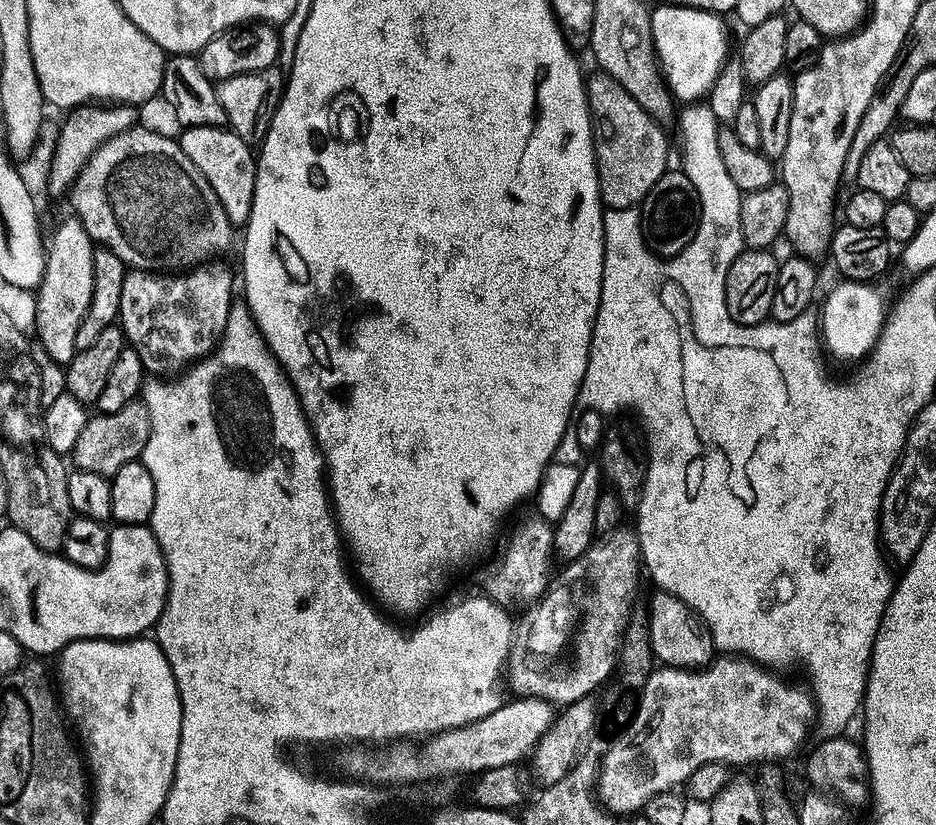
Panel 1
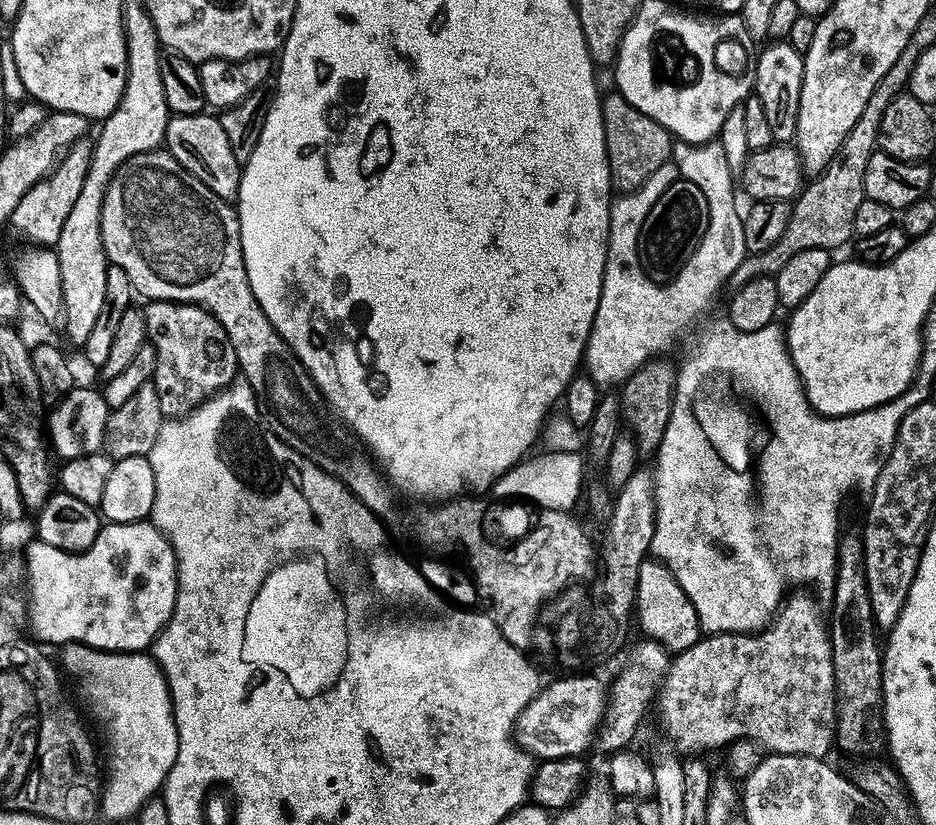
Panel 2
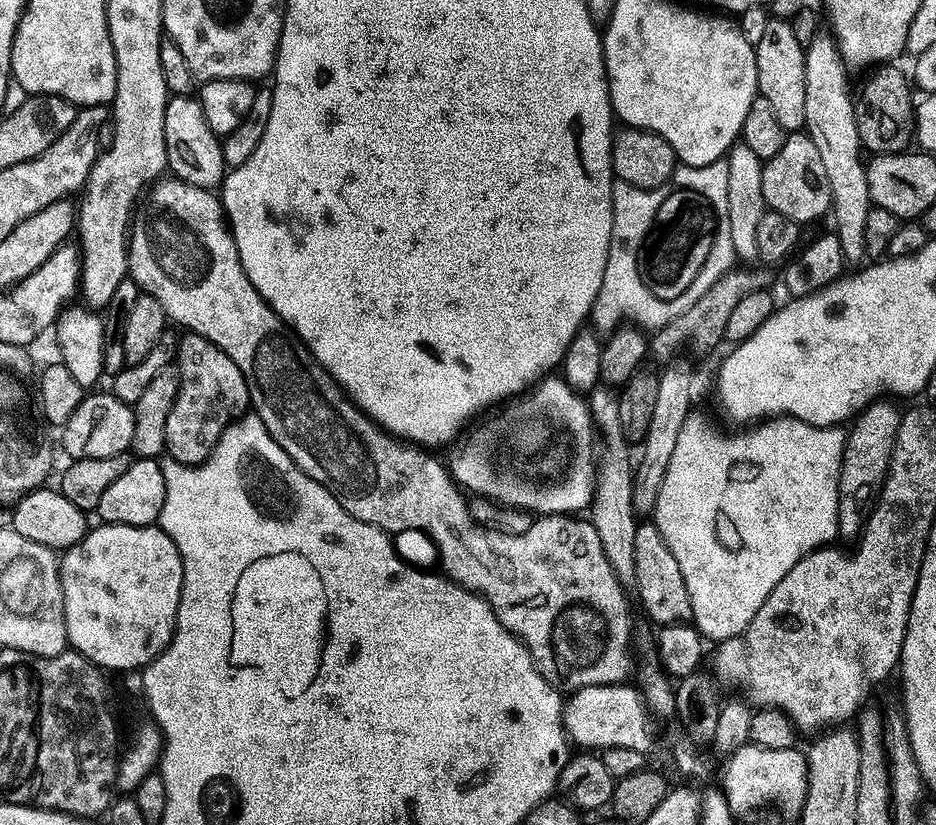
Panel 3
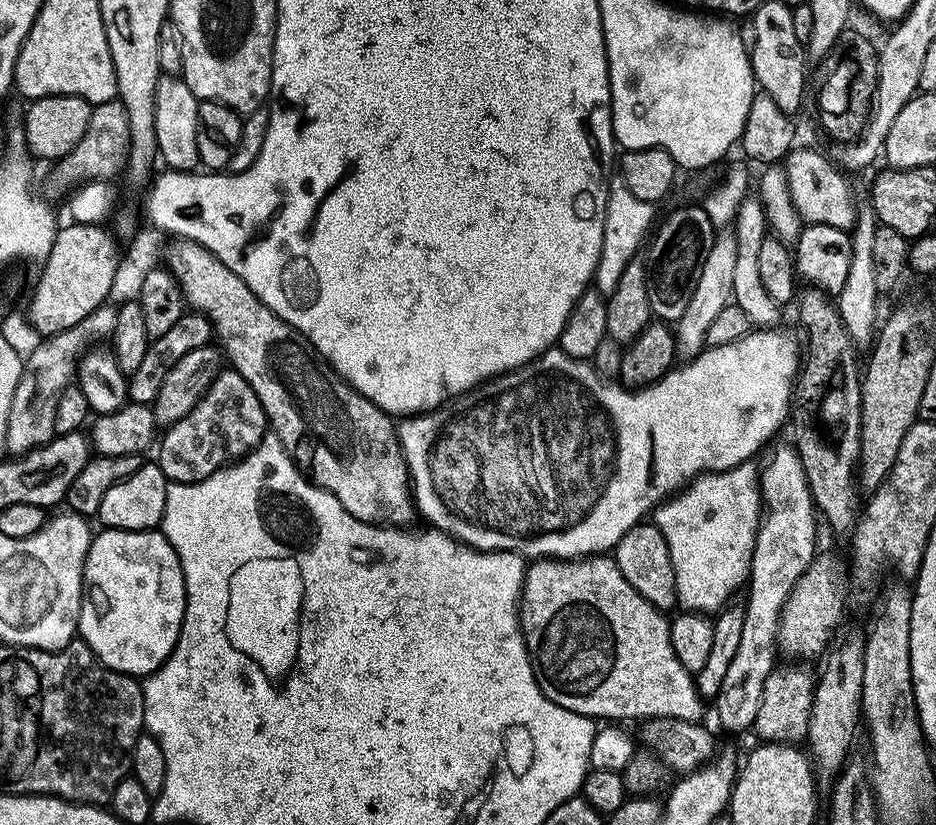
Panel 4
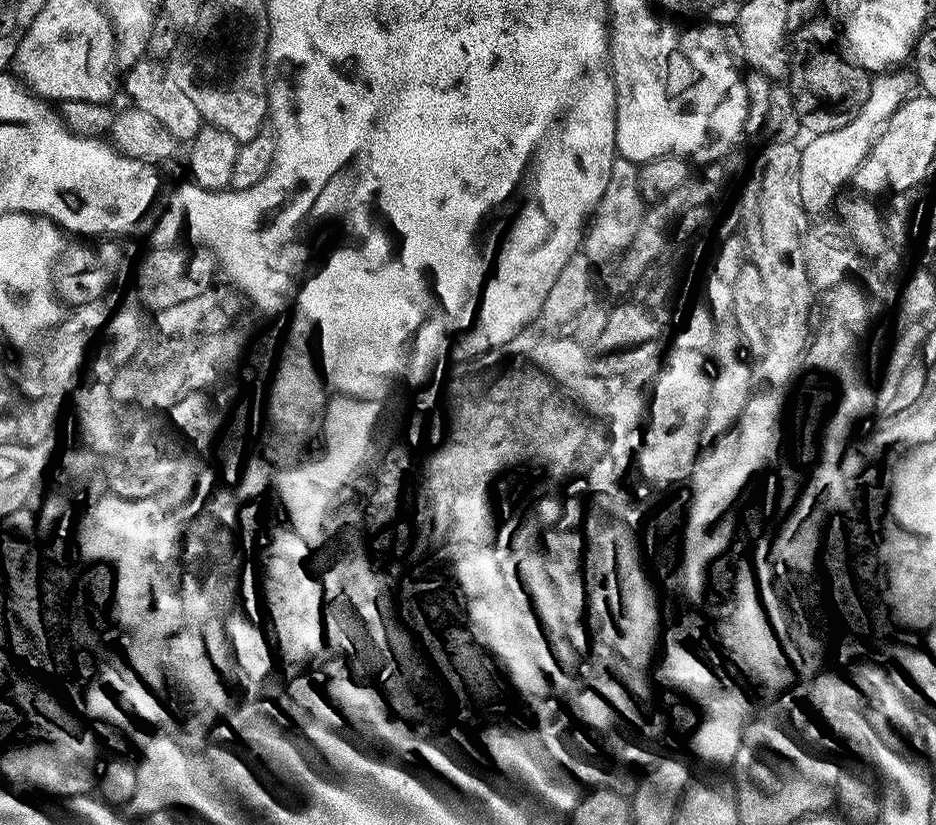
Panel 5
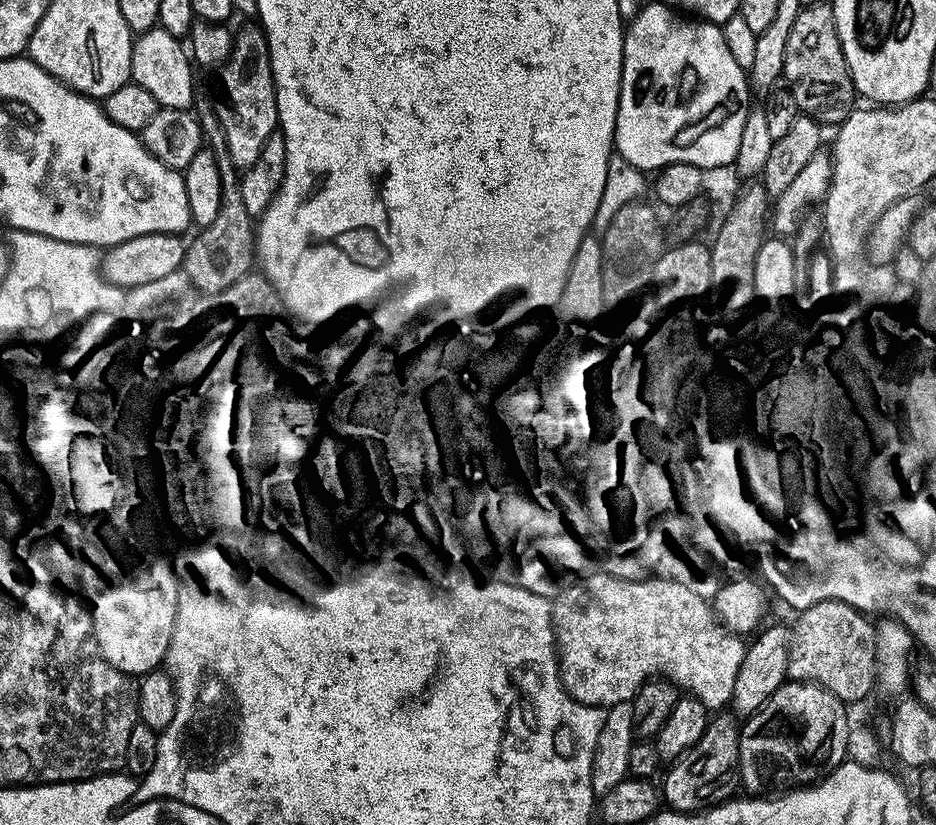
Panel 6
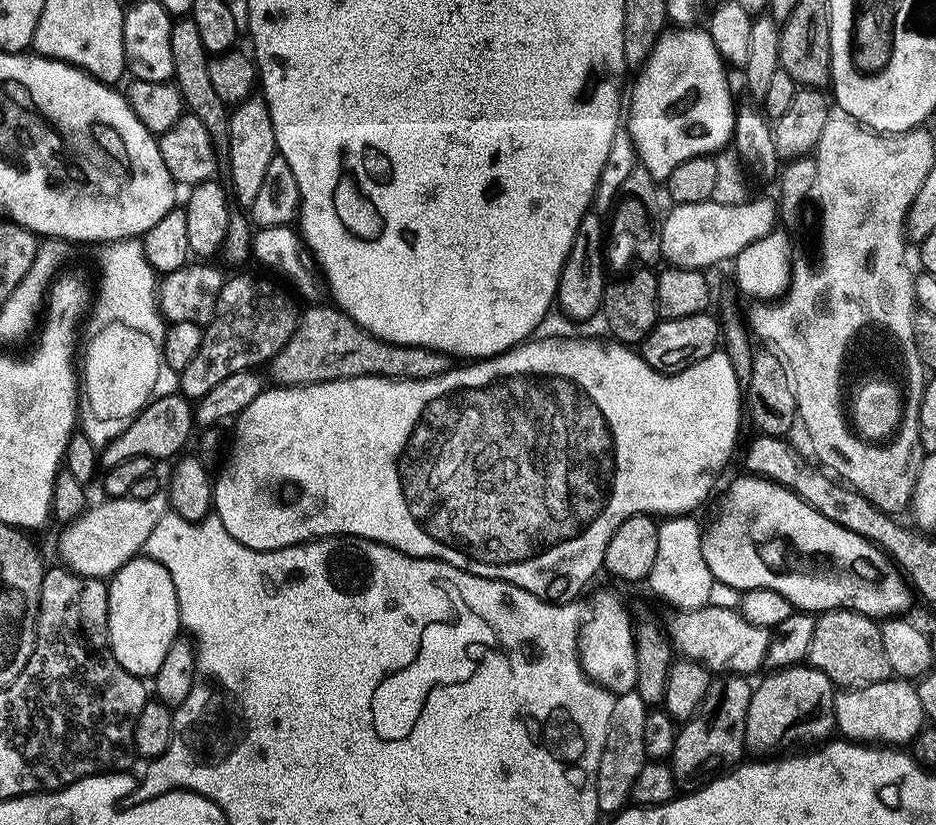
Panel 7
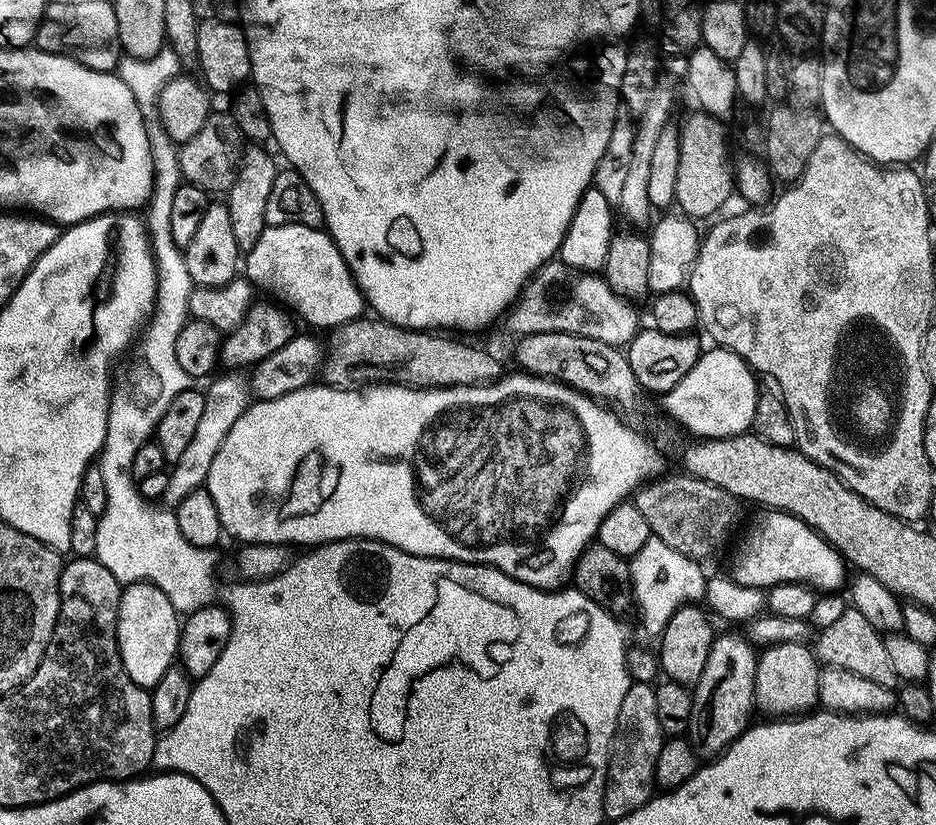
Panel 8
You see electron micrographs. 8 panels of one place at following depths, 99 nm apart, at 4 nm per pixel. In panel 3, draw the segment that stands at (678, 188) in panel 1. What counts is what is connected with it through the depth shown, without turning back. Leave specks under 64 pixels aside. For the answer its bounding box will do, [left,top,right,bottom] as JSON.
[638,190,718,302]

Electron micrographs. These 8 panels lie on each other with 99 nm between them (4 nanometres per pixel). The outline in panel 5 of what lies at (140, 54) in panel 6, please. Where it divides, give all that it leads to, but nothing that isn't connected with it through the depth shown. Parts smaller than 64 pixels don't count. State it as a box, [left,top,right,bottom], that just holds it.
[128,58,202,142]

